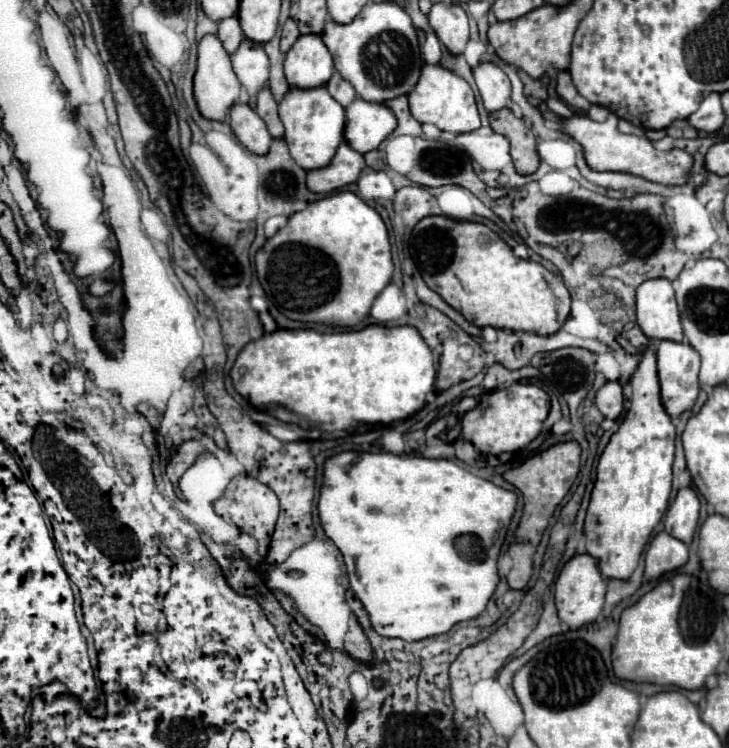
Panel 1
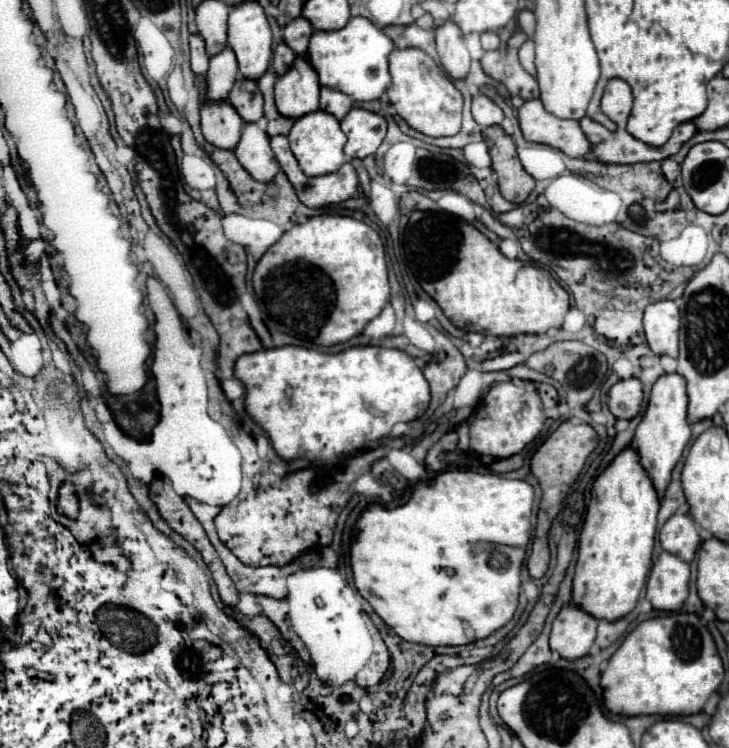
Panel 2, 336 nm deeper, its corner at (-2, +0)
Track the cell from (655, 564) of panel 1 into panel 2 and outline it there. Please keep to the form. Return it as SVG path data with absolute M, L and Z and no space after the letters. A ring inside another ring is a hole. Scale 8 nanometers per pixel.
M662 552L650 570L646 598L656 610L680 610L688 596L688 580L688 562L670 552Z

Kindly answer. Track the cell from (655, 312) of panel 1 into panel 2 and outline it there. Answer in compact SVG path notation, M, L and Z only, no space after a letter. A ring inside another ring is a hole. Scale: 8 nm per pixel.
M658 300L644 310L644 332L654 354L678 356L680 312L674 300Z

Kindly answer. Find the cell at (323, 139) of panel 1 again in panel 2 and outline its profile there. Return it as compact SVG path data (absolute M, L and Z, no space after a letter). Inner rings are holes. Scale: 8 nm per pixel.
M316 110L316 112L296 118L296 122L288 134L288 140L290 140L290 150L298 158L298 164L306 176L330 174L344 164L342 148L346 144L346 136L340 130L340 122L330 112Z

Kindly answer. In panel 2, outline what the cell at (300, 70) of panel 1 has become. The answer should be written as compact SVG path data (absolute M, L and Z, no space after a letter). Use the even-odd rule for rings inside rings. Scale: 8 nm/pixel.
M298 54L286 74L276 80L276 106L282 116L300 118L310 110L318 110L320 80L306 54Z

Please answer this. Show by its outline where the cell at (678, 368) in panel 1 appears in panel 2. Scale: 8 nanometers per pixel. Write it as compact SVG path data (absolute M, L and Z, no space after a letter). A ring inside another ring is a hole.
M662 374L650 392L650 400L646 406L646 412L636 428L636 448L642 458L642 466L648 470L658 496L662 498L664 488L670 482L672 468L682 458L682 452L690 440L690 422L688 422L688 390L686 390L686 378L680 374Z

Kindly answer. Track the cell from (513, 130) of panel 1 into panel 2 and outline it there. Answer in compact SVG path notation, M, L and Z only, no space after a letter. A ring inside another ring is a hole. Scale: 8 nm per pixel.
M498 124L488 126L482 134L484 142L490 148L492 168L498 174L498 186L502 196L510 202L522 204L534 190L534 178L520 164L514 140Z

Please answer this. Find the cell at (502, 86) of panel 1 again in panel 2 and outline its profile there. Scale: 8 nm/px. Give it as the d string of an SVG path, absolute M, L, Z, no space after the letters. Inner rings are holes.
M478 94L474 96L474 102L472 102L472 116L474 120L486 128L486 126L492 126L492 124L500 124L504 120L504 112L502 108L492 102L486 94Z

